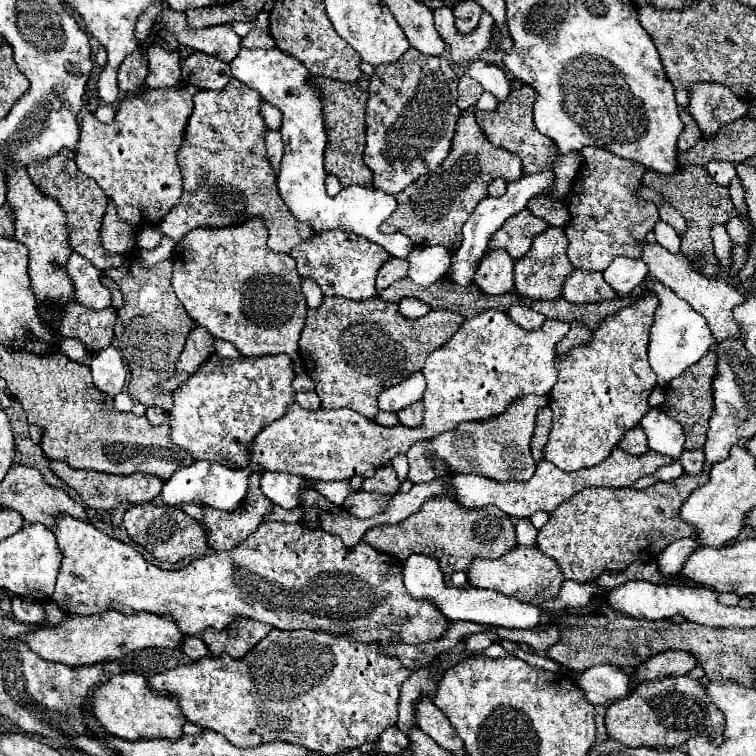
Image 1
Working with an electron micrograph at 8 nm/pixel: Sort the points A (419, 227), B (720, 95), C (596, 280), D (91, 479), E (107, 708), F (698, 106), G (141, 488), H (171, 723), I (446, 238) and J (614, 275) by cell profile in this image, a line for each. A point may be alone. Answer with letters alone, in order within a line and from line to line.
A I
B F
C
D G
E H
J

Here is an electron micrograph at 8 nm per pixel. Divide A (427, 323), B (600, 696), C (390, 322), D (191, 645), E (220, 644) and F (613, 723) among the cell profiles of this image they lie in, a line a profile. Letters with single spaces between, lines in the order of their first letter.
A C
B
D
E
F

